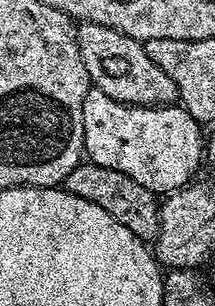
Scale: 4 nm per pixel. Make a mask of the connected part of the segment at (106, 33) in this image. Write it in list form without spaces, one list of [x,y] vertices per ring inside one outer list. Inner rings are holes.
[[[82,23],[76,32],[76,40],[82,53],[82,65],[86,65],[89,84],[95,90],[106,93],[106,97],[128,103],[131,107],[171,107],[179,100],[180,94],[174,81],[170,81],[170,77],[166,77],[166,73],[162,73],[150,57],[146,57],[143,43],[134,41],[134,37],[106,29],[106,25]]]

